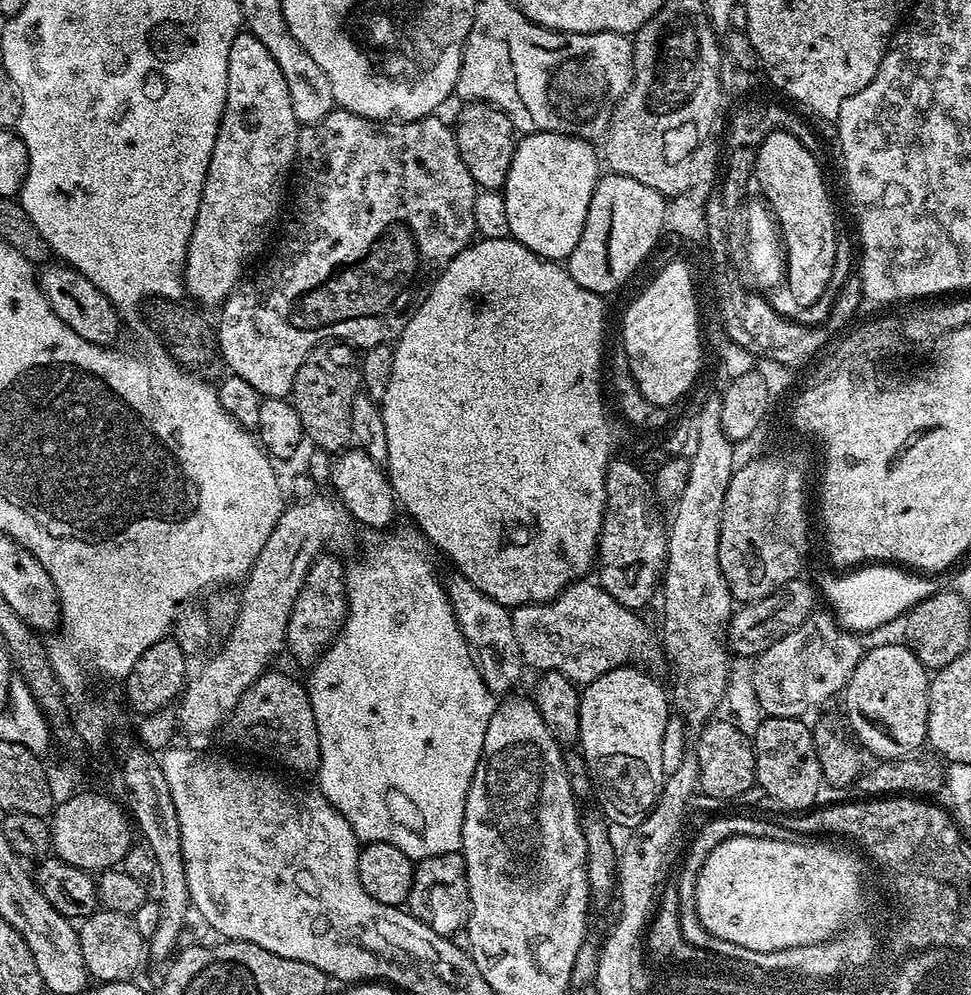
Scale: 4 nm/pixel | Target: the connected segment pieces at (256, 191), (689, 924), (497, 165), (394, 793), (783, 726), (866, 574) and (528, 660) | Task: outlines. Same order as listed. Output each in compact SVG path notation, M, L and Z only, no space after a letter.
M250 31L239 32L230 46L226 90L228 93L224 110L220 113L218 138L210 154L202 202L198 206L198 218L188 243L188 257L184 267L185 293L189 297L192 295L197 305L223 305L237 284L245 279L249 271L248 263L263 250L272 232L272 223L280 216L288 171L291 173L297 163L296 147L302 127L294 118L290 90L286 90L286 78L282 78L278 62L270 58L270 50L266 50L266 46L262 46L262 42L258 42L256 35Z
M716 816L713 820L708 820L696 832L696 837L691 837L690 843L687 845L686 851L682 856L682 864L684 869L680 872L680 881L675 885L680 895L680 917L682 918L682 934L686 937L686 942L690 942L698 950L705 947L715 947L721 951L732 953L732 956L740 956L748 954L746 946L734 946L734 942L726 942L714 938L714 934L710 934L710 930L706 930L706 926L702 926L702 922L698 918L698 910L696 909L696 875L700 873L700 868L706 862L706 858L710 858L710 852L714 850L714 846L718 846L722 842L726 842L731 836L765 836L771 840L787 840L789 832L779 822L772 824L768 820L755 820L752 816Z
M468 102L456 116L454 131L458 142L458 154L462 162L466 162L466 170L470 170L470 178L474 178L477 189L503 189L506 178L510 174L510 166L514 158L514 150L518 143L518 133L512 127L510 118L493 104Z
M412 526L407 527L400 528L397 532L388 530L377 535L380 536L377 540L372 540L365 546L365 556L347 565L344 588L348 591L348 616L330 649L332 684L325 686L324 697L318 700L315 709L320 739L319 792L327 798L330 806L334 806L334 810L338 810L338 814L342 814L342 818L346 818L346 822L350 822L357 841L364 844L386 842L390 846L398 846L402 854L406 854L414 862L419 862L435 856L448 856L460 848L466 794L470 790L474 770L480 761L486 726L494 714L498 700L488 689L486 682L482 682L482 674L478 674L478 666L454 618L454 610L444 592L441 577L436 577L436 560L432 557L433 545L428 543L423 532Z
M769 716L761 719L761 723L754 731L754 747L756 749L756 787L765 791L773 801L784 810L792 814L799 814L813 807L820 796L820 788L822 789L824 779L822 778L822 770L818 763L818 754L814 750L814 738L812 728L804 725L803 719L787 716L786 718L778 718L777 716Z
M867 564L846 571L840 576L826 572L819 580L817 578L816 586L821 599L827 602L827 609L839 624L848 632L857 634L865 634L896 618L901 619L918 602L940 590L940 584L934 581L937 579L893 564Z
M591 579L573 580L568 587L561 590L552 600L544 604L523 604L520 608L511 609L514 622L514 635L518 637L518 650L522 650L522 658L529 669L536 668L537 673L557 672L566 674L578 686L594 682L594 678L602 678L615 668L631 665L633 662L644 662L652 652L652 636L648 628L639 620L633 609L622 606L606 594L599 583Z

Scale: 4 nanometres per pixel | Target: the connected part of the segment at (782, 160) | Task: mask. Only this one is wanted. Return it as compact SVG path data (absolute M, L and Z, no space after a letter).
M771 132L767 138L761 143L759 148L755 149L756 156L756 180L760 183L759 195L766 201L767 207L770 209L771 215L774 217L775 223L778 225L779 235L782 237L783 249L786 253L786 288L793 296L795 303L799 306L806 307L814 303L816 299L826 290L830 282L831 272L835 270L835 246L838 226L836 226L836 216L832 213L832 200L828 197L828 188L824 185L824 176L820 173L820 164L816 161L817 157L810 150L806 150L806 146L802 146L802 142L798 142L798 138L789 132Z

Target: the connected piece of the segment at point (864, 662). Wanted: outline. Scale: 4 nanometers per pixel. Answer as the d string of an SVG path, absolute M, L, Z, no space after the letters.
M902 642L882 644L867 649L854 674L847 684L842 701L846 706L846 714L850 722L849 729L857 743L867 750L887 760L905 759L913 755L921 745L924 746L928 735L929 714L929 679L927 668L918 661L917 656Z

